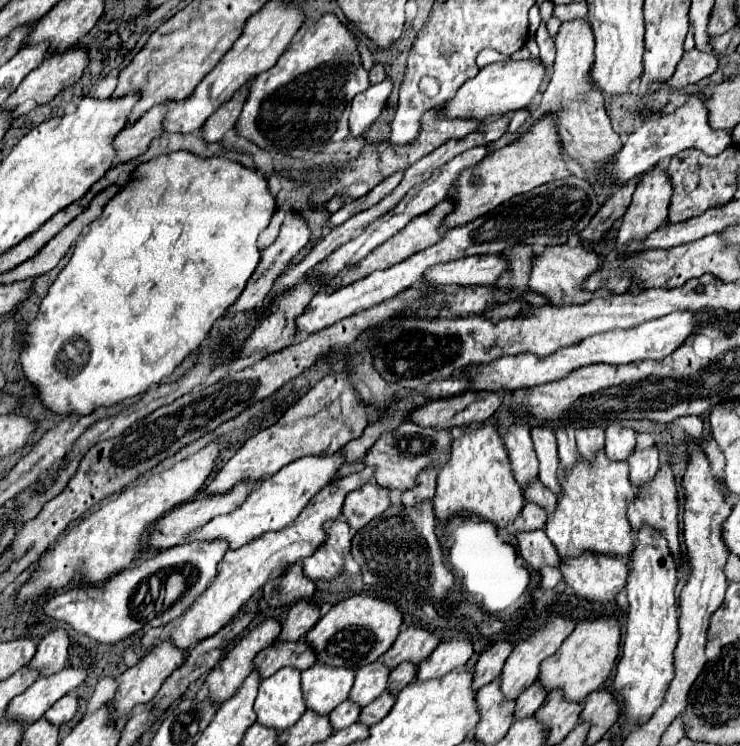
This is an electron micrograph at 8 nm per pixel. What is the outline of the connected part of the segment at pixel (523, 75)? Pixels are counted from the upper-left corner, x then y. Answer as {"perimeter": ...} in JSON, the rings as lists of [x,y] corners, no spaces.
{"perimeter":[[[526,58],[526,60],[506,60],[506,62],[496,62],[486,68],[482,68],[472,80],[468,80],[456,96],[446,104],[444,114],[458,118],[476,118],[476,120],[486,120],[490,116],[502,116],[512,110],[520,110],[530,106],[540,94],[542,86],[546,84],[550,76],[550,70],[540,58]]]}

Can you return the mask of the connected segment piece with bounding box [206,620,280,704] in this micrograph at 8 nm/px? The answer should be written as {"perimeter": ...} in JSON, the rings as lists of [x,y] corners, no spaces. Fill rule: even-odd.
{"perimeter":[[[264,620],[262,624],[252,628],[246,636],[242,636],[238,644],[228,652],[228,656],[206,676],[208,698],[216,704],[222,704],[224,700],[232,698],[242,686],[244,678],[252,672],[254,656],[268,644],[272,644],[278,634],[280,622]]]}

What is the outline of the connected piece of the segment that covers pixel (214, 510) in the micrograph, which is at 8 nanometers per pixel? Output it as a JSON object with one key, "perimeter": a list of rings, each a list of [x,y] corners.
{"perimeter":[[[242,480],[238,482],[234,488],[230,488],[226,494],[212,494],[212,496],[198,496],[194,500],[190,500],[188,504],[182,504],[180,508],[174,508],[172,512],[168,512],[168,516],[160,518],[160,522],[156,524],[156,528],[152,528],[152,536],[148,536],[148,546],[152,548],[172,548],[182,544],[184,540],[188,540],[188,536],[196,530],[202,528],[204,524],[208,524],[214,516],[218,514],[226,514],[236,510],[238,506],[242,506],[242,502],[250,496],[250,492],[254,490],[256,480]]]}

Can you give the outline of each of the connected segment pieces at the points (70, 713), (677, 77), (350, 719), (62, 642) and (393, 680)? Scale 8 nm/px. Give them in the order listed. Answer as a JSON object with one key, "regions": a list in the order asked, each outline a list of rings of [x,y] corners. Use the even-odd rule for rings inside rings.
{"regions":[[[[66,694],[66,696],[62,696],[62,698],[44,714],[44,718],[46,718],[50,724],[54,724],[54,726],[62,726],[62,724],[66,724],[66,722],[70,722],[70,720],[74,718],[76,710],[78,710],[76,696]]],[[[694,48],[692,52],[682,56],[680,66],[676,68],[676,74],[672,76],[672,80],[668,80],[668,86],[682,88],[682,86],[694,84],[694,82],[714,74],[716,68],[718,68],[718,60],[712,54],[706,54],[706,52],[700,52]]],[[[344,700],[340,706],[336,706],[330,712],[330,724],[334,730],[348,728],[350,724],[354,724],[358,720],[358,714],[360,714],[360,708],[356,708],[356,704]]],[[[56,630],[48,634],[30,660],[28,668],[38,670],[40,676],[52,676],[68,666],[68,634],[64,630]]],[[[400,664],[398,668],[394,668],[388,676],[388,692],[392,696],[398,696],[398,692],[414,680],[414,674],[416,674],[414,664]]]]}

